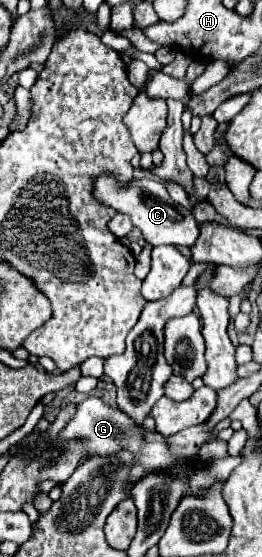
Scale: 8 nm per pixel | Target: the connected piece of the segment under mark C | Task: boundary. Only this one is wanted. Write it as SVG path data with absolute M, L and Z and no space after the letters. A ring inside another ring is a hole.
M100 174L92 180L92 194L94 198L120 212L130 216L132 224L136 228L140 228L140 232L144 234L146 242L150 242L152 246L160 246L160 244L180 244L180 246L192 246L200 234L198 230L198 222L194 220L192 212L186 210L184 206L178 206L168 190L164 188L164 184L160 180L150 180L150 178L140 178L140 180L132 180L128 184L122 184L114 174Z

